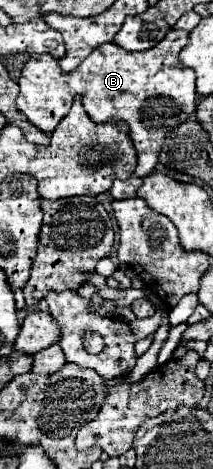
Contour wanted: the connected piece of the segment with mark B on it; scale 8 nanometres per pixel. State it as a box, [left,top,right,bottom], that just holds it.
[16,34,196,178]

